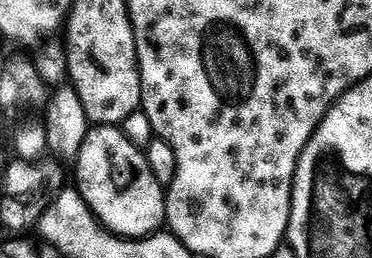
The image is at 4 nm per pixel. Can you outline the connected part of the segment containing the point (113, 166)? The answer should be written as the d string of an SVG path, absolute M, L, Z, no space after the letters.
M93 126L75 161L74 170L75 190L113 235L143 239L165 226L166 189L158 185L158 177L150 173L147 154L133 145L119 126Z

